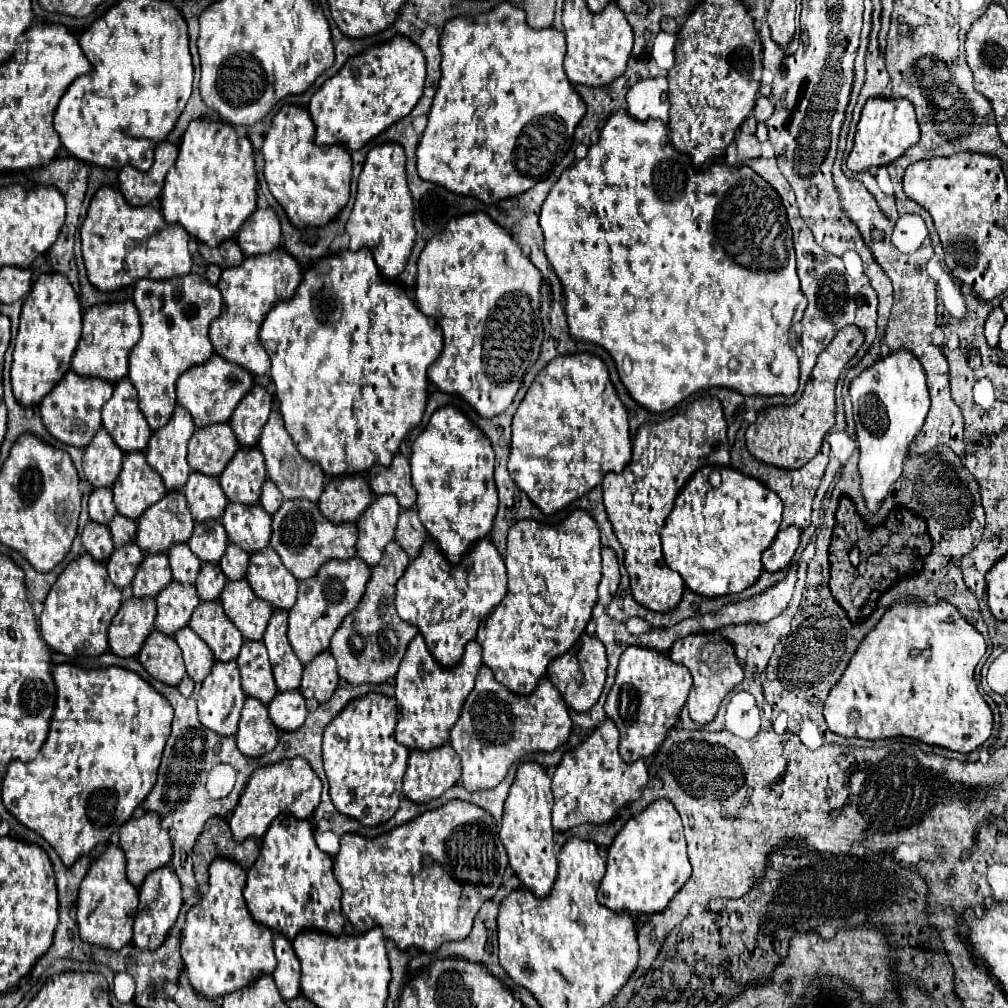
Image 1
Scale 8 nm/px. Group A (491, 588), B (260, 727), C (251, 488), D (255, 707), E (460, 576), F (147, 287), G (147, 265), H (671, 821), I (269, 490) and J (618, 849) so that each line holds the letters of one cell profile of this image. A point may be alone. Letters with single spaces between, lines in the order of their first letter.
A E
B D
C
F
G
H J
I

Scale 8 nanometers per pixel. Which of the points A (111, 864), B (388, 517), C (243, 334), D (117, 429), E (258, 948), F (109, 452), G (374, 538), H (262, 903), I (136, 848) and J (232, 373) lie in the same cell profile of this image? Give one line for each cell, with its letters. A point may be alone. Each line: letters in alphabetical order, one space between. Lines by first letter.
A
B G
C
D
E
F
H
I
J

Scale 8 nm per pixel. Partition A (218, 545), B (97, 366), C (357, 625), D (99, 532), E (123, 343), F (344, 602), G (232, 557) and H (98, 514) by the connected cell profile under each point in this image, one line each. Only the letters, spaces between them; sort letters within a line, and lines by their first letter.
A
B E
C
D
F
G
H

